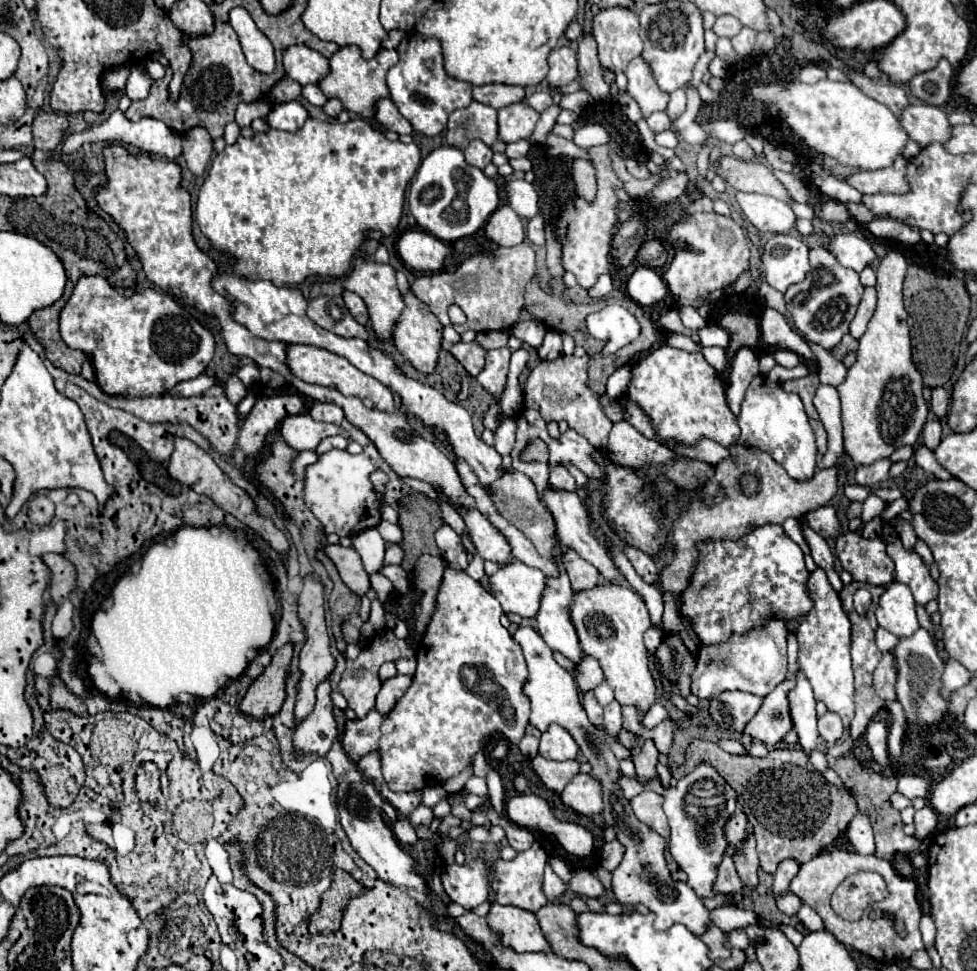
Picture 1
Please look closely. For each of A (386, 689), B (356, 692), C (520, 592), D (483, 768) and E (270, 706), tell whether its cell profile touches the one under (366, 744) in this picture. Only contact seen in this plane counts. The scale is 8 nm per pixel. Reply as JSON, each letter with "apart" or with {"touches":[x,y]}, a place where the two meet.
{"A":{"touches":[397,700]},"B":{"touches":[367,712]},"C":{"touches":[498,601]},"D":{"touches":[474,757]},"E":"apart"}

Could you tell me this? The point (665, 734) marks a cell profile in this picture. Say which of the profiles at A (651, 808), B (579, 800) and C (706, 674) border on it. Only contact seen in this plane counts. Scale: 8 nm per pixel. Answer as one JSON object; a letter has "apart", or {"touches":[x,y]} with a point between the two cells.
{"A":"apart","B":"apart","C":"apart"}

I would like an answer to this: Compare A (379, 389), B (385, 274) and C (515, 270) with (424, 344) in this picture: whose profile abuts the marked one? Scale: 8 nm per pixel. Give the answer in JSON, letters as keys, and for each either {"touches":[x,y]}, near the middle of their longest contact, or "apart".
{"A":"apart","B":{"touches":[400,315]},"C":{"touches":[428,307]}}

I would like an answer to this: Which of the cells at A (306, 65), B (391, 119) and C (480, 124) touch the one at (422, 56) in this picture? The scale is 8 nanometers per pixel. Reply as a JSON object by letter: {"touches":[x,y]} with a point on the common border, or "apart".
{"A":"apart","B":{"touches":[402,114]},"C":{"touches":[452,112]}}

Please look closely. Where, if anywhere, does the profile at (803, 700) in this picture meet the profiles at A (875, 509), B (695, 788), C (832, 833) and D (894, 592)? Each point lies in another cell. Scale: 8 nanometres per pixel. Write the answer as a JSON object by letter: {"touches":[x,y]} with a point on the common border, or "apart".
{"A":"apart","B":"apart","C":{"touches":[803,749]},"D":"apart"}

